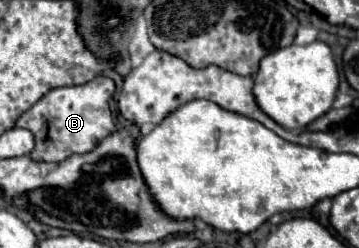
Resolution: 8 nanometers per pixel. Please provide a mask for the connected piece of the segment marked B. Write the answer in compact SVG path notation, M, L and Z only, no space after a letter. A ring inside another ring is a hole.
M95 77L93 81L79 87L59 87L55 91L49 91L17 121L17 127L25 127L35 135L35 149L31 157L35 161L57 163L69 157L71 153L91 151L105 135L115 131L109 103L107 103L113 93L115 93L115 85L107 77Z

